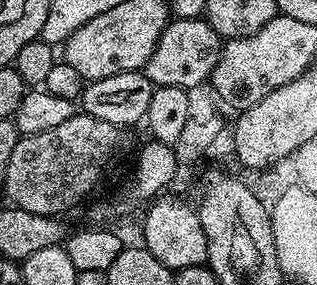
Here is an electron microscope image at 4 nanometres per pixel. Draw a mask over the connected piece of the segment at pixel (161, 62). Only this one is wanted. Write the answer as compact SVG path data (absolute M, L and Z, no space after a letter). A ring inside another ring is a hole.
M182 17L169 20L167 27L158 39L158 47L154 47L154 55L144 64L142 72L152 81L153 86L165 85L166 87L182 87L195 91L200 84L207 82L212 76L214 67L220 58L222 38L216 34L214 27L208 25L207 20L198 17Z

